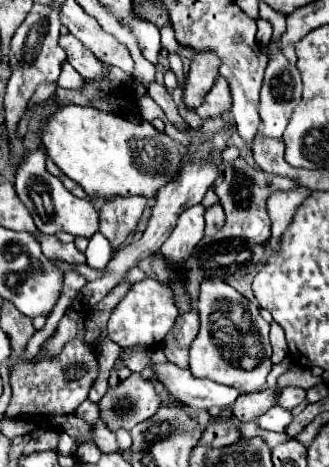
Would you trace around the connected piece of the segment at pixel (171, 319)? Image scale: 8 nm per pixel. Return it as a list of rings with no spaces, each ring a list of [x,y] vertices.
[[[146,278],[142,282],[136,282],[130,292],[124,296],[124,300],[112,310],[108,320],[108,338],[116,342],[118,346],[160,346],[164,336],[172,330],[176,322],[178,310],[172,302],[172,292],[168,286],[160,284],[158,280]]]

